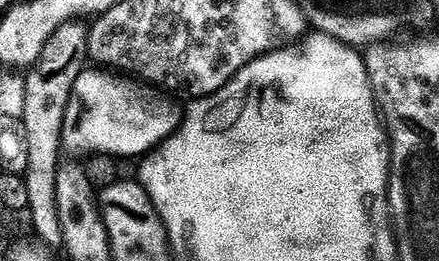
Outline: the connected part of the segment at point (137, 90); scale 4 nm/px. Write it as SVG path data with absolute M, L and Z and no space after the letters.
M84 69L73 85L71 100L64 115L62 150L66 154L68 151L67 155L71 157L81 157L79 155L87 155L90 151L95 155L146 156L156 150L170 135L174 135L183 122L181 107L171 99L174 98L130 77L120 77L103 69Z

